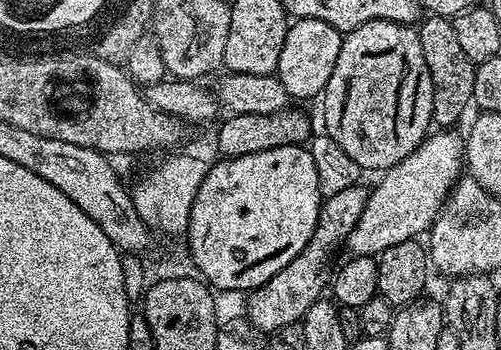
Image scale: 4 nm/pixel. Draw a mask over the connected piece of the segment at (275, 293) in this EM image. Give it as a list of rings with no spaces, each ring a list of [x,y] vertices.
[[[359,184],[352,188],[343,188],[336,192],[336,196],[328,196],[322,199],[322,207],[316,220],[316,228],[304,244],[300,256],[292,260],[272,280],[255,290],[249,291],[246,302],[245,317],[254,325],[255,330],[273,332],[284,328],[293,322],[301,322],[303,316],[327,293],[332,282],[332,266],[330,270],[330,253],[337,246],[341,247],[346,238],[356,228],[356,220],[360,220],[360,212],[364,212],[364,204],[368,204],[370,190],[365,185]]]

